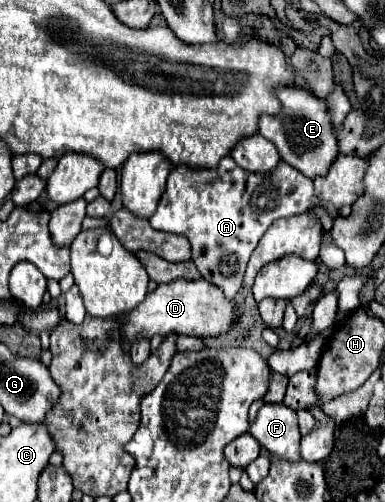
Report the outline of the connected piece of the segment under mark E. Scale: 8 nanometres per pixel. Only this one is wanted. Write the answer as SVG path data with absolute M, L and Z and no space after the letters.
M281 85L277 91L279 91L277 99L281 101L281 113L261 115L257 121L259 133L277 147L279 157L285 163L299 169L309 179L325 177L329 167L337 161L337 155L339 155L337 135L335 135L333 117L329 113L327 99L317 97L309 87Z

